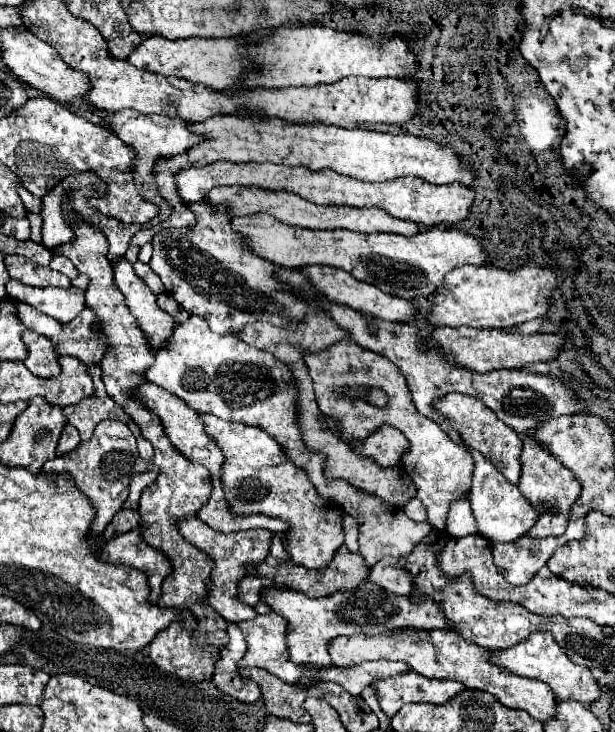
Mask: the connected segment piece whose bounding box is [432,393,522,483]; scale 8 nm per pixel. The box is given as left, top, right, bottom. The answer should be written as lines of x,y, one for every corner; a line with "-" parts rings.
448,393
442,399
436,399
434,409
448,419
450,427
460,435
460,439
472,447
474,451
482,453
486,459
490,459
498,471
512,483
518,483
518,475
520,475
520,453
522,453
522,439
520,435
510,429
508,425
504,425
492,409
488,409
482,401
474,399
474,397
466,397
460,393

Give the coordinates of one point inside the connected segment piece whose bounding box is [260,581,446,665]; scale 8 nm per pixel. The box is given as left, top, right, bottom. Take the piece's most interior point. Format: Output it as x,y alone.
310,623

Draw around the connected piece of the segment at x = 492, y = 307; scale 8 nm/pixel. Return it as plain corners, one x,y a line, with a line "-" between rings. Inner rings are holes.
464,265
454,271
450,271
440,287
434,293
434,303
430,307
428,323
432,327
480,327
480,329
512,329
524,321
538,319
546,313
550,307
550,293
556,285
554,275
550,269
540,269
536,265
526,265
518,271
504,271
500,267
476,267
476,265

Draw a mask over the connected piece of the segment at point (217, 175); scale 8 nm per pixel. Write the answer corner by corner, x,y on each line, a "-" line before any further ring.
214,161
204,167
186,167
174,175
174,183
178,195
186,201
202,201
212,187
218,185
244,185
244,187
260,187
270,191
288,191
298,193
300,197
314,201
318,205
348,205
348,207
380,207
388,211
396,219
406,219
414,223
434,225
434,223
458,223
468,217
468,209
472,207
474,193
460,185
434,185
420,177
400,177
382,183
358,181
354,177
340,175
330,169
310,171
308,167
286,167
276,163
232,163
232,161

